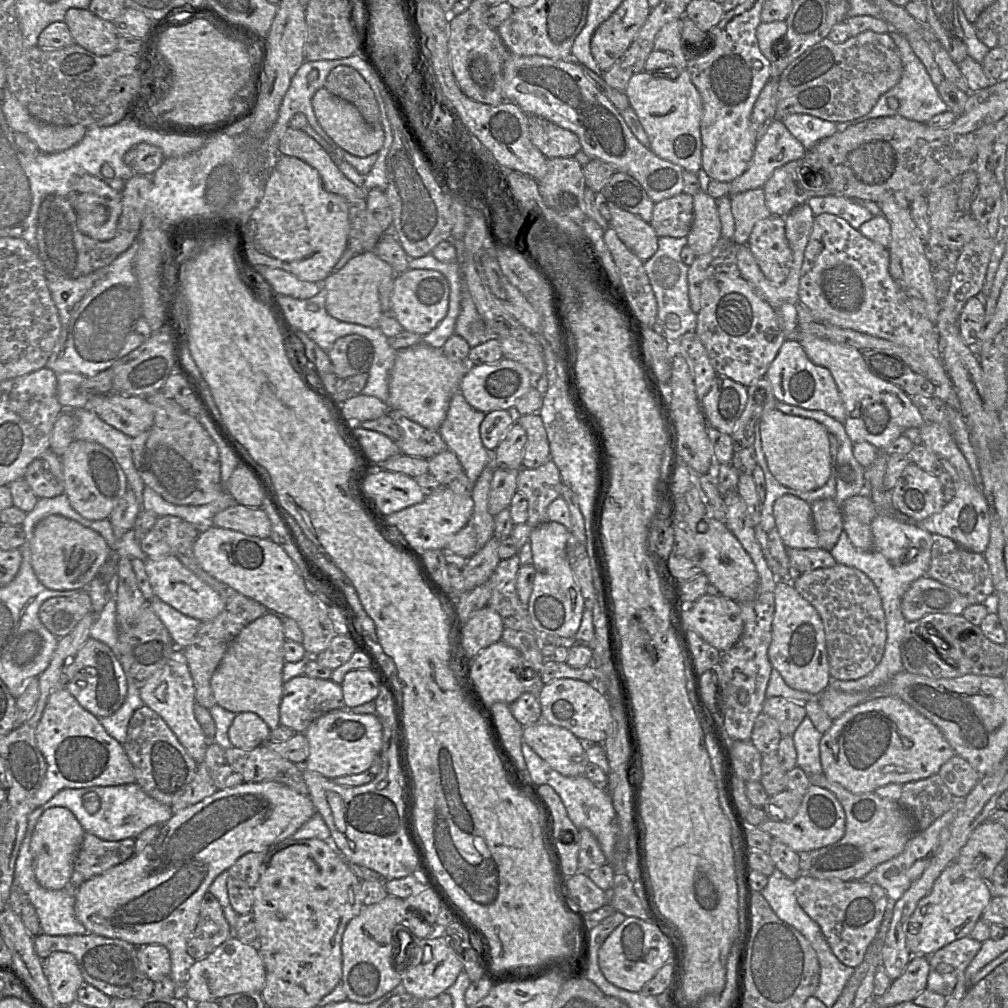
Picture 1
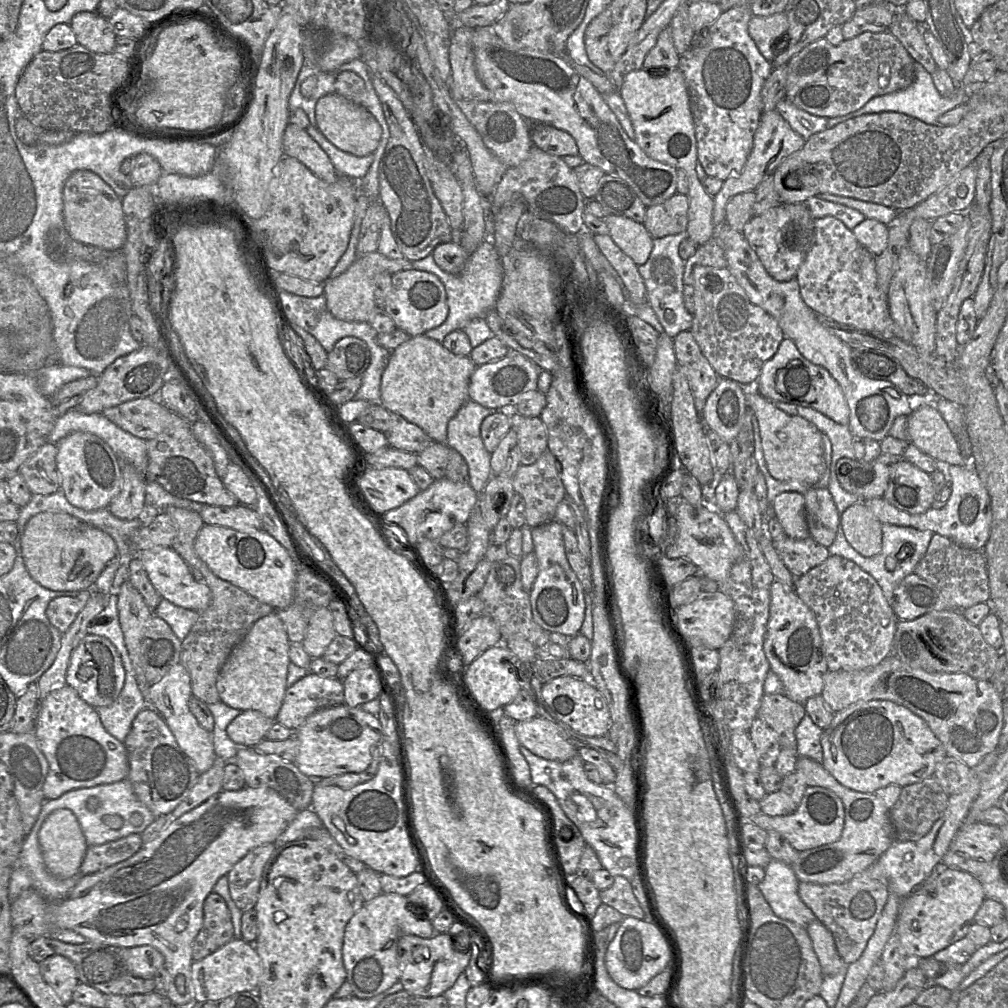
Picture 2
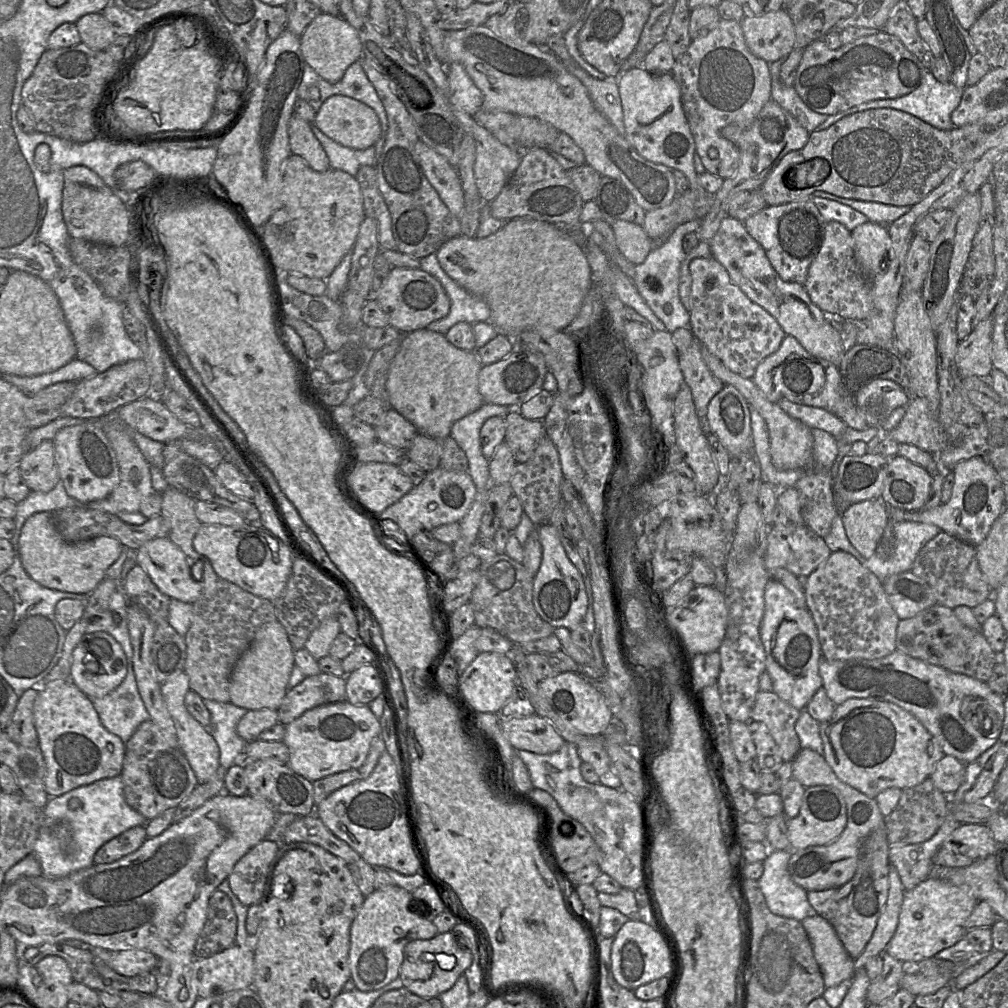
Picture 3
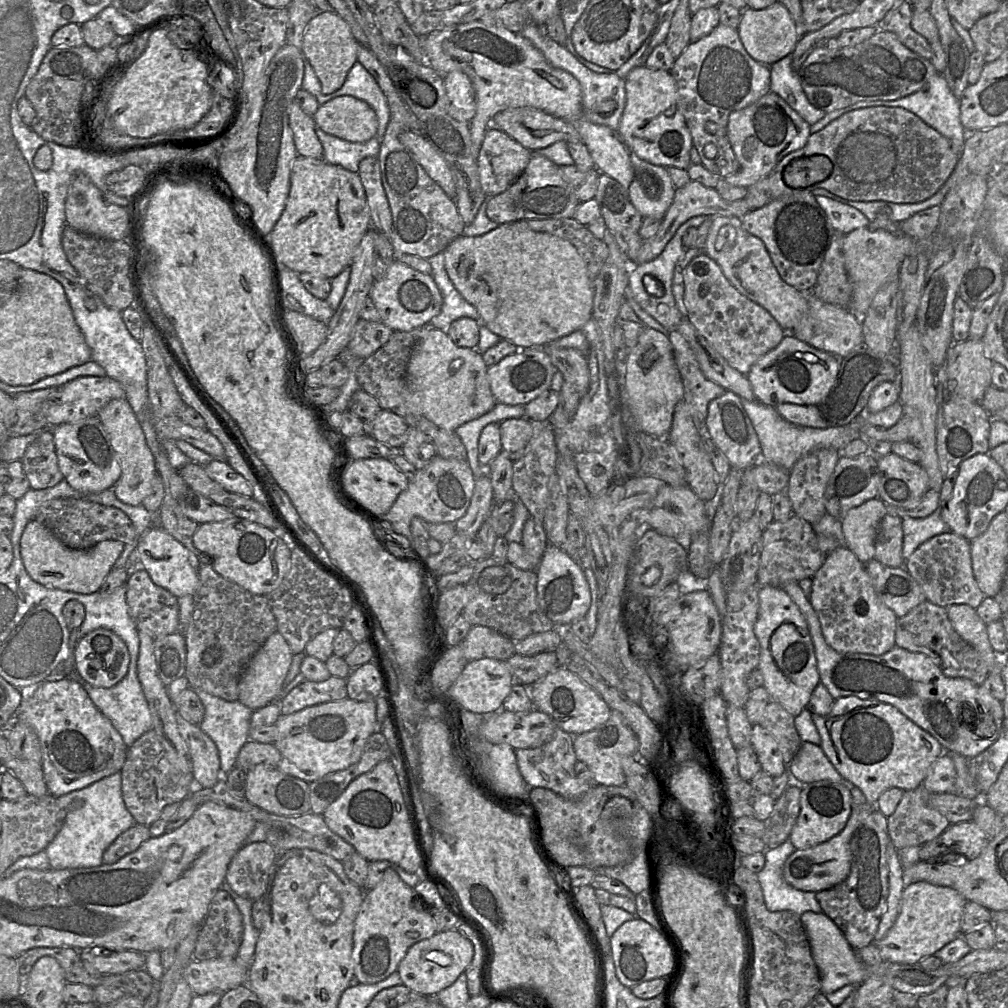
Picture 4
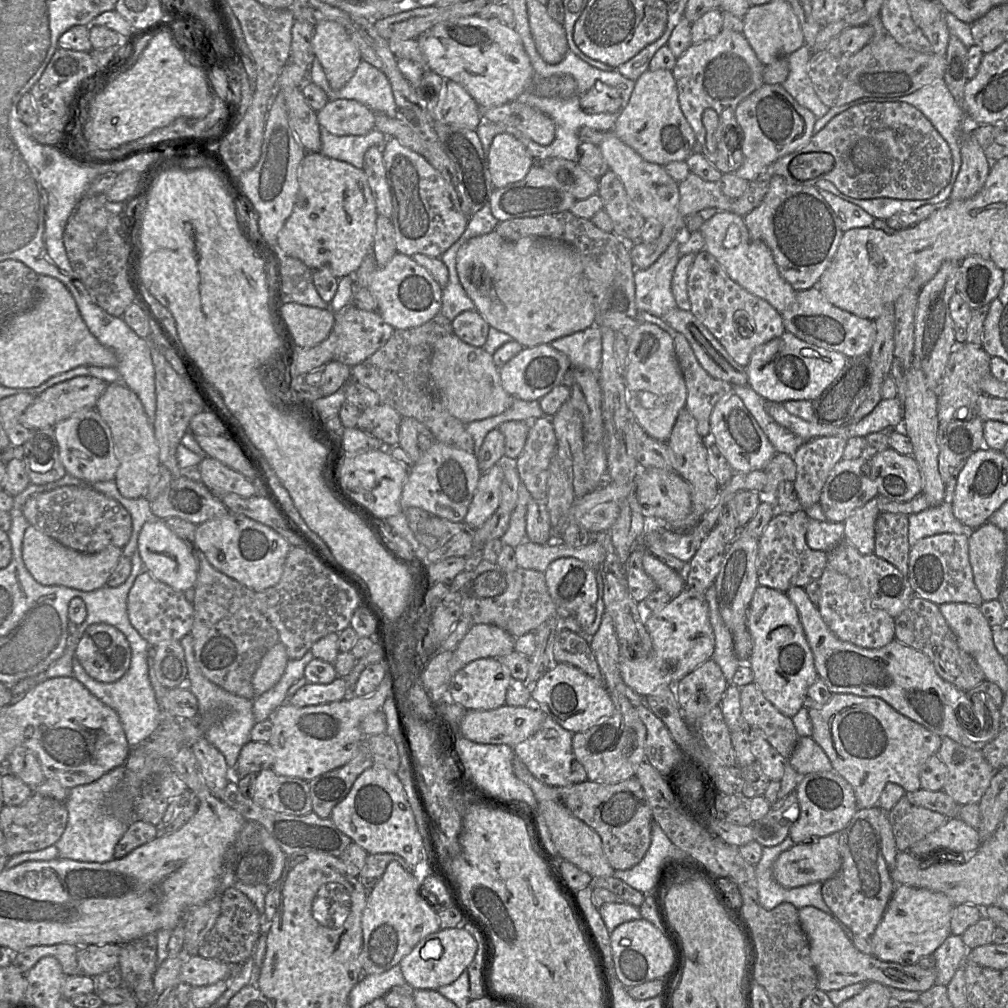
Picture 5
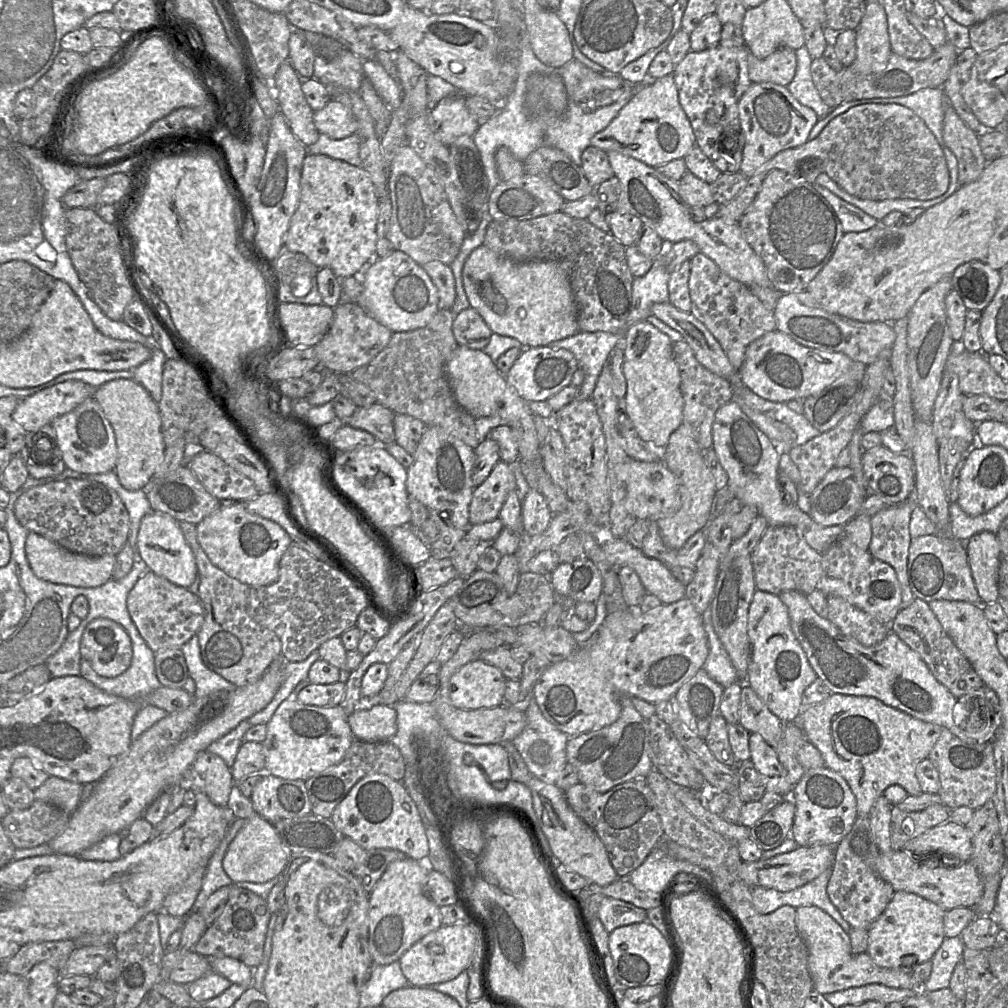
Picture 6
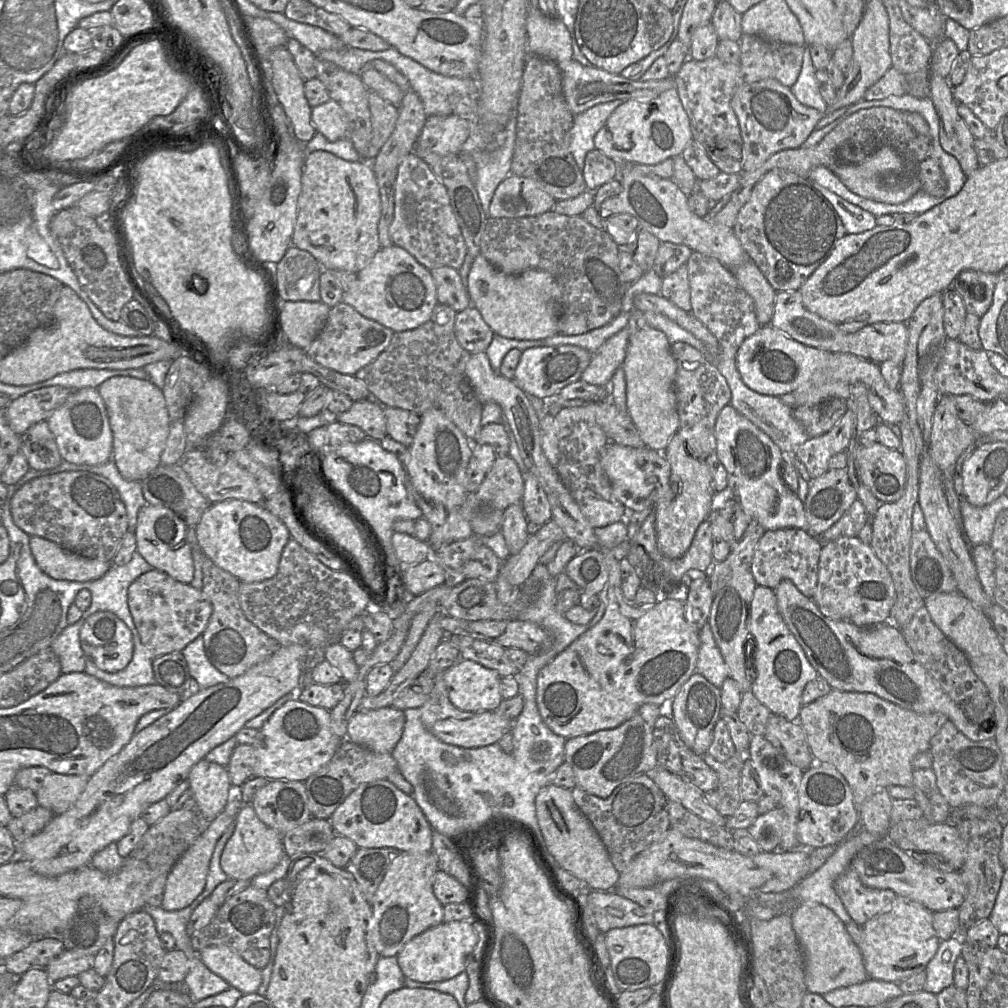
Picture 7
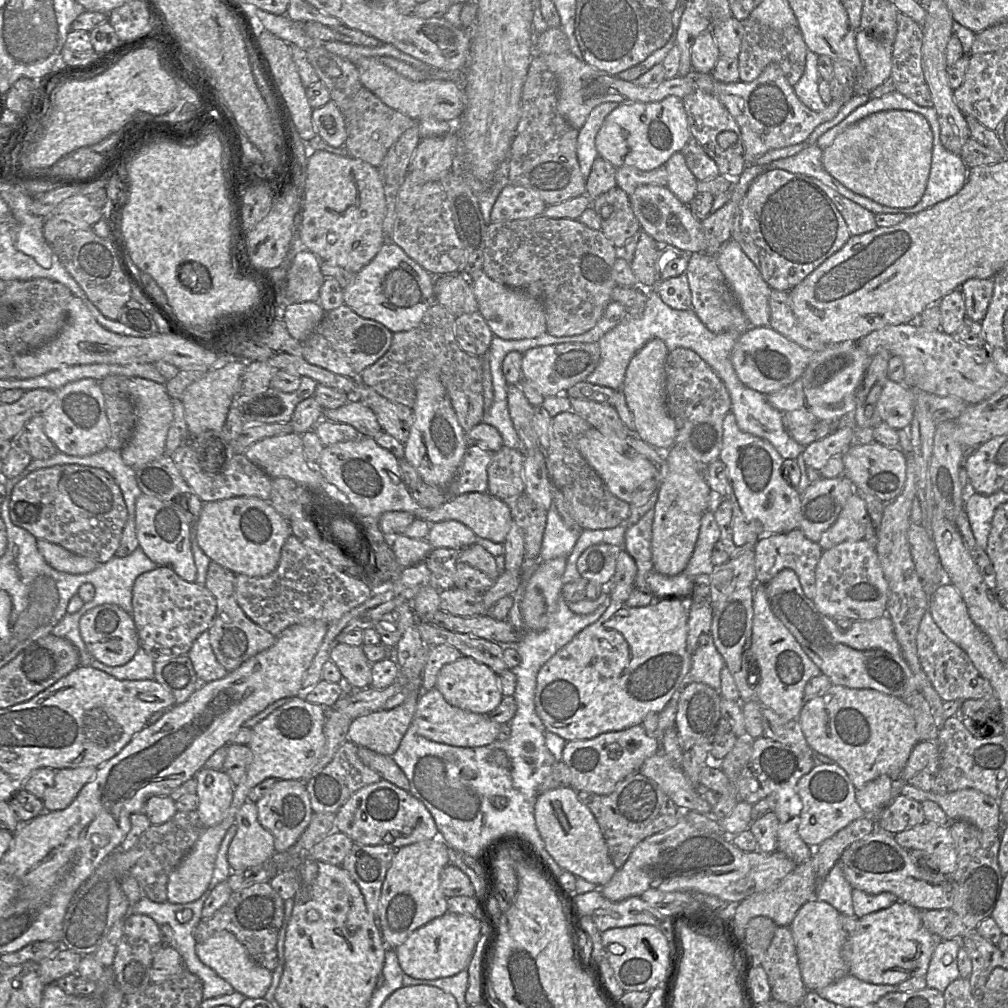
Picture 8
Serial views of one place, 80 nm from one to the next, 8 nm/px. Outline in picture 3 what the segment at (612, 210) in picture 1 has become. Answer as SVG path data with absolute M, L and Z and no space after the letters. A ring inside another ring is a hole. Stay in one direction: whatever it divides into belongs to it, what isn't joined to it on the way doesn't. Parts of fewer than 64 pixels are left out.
M617 220L611 224L619 252L631 263L641 264L652 250L652 240L641 225Z

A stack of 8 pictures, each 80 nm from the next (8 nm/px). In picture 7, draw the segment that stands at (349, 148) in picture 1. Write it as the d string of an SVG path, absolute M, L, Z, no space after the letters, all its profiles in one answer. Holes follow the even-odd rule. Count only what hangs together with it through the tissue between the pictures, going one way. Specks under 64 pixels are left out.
M331 98L312 108L311 120L316 131L331 142L348 135L349 125L343 108Z

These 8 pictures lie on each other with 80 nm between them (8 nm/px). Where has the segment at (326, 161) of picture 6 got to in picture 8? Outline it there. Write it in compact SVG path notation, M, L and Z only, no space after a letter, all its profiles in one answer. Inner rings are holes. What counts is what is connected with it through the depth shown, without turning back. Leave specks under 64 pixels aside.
M317 150L307 159L307 177L302 199L302 219L298 231L300 247L314 253L321 262L357 273L379 252L385 242L383 221L385 195L378 167L350 155Z

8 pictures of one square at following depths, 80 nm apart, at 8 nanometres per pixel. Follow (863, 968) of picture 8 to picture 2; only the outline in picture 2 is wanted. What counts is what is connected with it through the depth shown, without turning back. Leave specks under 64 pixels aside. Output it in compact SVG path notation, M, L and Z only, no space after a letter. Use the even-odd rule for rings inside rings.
M947 868L938 875L934 892L916 888L902 900L895 924L895 931L906 956L913 960L931 957L966 937L985 899L979 878L954 868Z

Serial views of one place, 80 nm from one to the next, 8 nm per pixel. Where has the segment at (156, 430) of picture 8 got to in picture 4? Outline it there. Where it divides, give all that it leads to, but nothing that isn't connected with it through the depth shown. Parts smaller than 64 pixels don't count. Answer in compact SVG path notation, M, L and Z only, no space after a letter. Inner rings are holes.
M114 399L98 413L121 467L121 476L113 486L116 497L124 504L142 505L151 492L152 480L156 475L154 457L147 446L142 428L126 399Z

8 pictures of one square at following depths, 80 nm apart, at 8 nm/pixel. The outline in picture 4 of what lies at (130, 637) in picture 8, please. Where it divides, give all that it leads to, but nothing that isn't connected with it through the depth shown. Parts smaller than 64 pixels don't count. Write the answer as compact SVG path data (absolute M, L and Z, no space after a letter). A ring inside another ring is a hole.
M98 628L79 639L74 651L75 670L90 685L110 688L127 674L130 655L124 641L111 630Z

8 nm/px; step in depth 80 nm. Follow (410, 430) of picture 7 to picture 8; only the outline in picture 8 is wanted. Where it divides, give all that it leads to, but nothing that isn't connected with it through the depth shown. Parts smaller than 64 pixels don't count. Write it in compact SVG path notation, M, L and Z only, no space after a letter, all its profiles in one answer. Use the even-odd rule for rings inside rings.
M359 377L352 378L356 380L356 386L351 393L346 393L348 401L360 401L368 406L374 412L381 429L404 444L409 437L410 428L414 421L413 410L403 404L393 402L381 396L374 389L359 381Z

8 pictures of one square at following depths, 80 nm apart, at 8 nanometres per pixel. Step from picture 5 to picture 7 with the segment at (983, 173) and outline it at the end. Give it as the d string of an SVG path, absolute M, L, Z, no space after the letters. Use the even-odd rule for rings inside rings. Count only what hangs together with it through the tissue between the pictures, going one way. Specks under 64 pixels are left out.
M930 74L930 98L939 117L939 139L942 148L953 155L966 176L978 167L974 147L975 137L958 112L958 103L953 96L953 86L948 78Z

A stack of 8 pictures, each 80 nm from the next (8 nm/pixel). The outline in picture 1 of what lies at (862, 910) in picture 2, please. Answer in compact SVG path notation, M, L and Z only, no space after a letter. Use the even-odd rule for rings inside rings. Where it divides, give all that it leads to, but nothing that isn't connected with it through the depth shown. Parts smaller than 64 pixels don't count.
M800 874L794 882L797 902L819 925L834 955L846 966L859 966L879 931L890 903L885 890L864 881L818 879L804 874Z

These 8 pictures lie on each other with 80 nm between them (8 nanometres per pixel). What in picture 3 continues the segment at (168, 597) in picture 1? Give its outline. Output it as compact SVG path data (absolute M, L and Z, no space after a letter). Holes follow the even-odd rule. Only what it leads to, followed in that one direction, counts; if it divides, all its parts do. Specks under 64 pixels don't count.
M168 537L143 544L137 551L137 564L144 569L158 590L171 599L193 604L202 595L202 583L192 577L188 557Z

